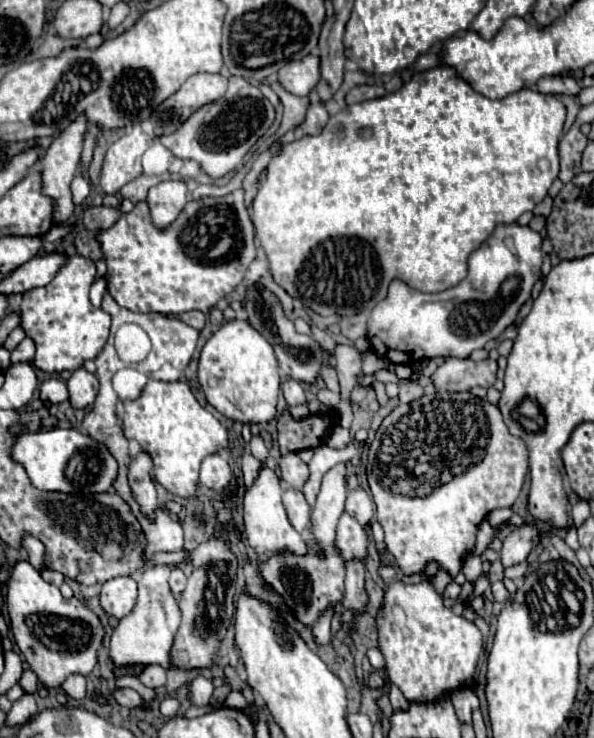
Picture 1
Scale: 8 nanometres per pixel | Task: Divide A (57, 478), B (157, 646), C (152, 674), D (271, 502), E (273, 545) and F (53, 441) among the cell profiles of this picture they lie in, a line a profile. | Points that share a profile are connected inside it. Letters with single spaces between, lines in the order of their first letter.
A F
B
C
D E

